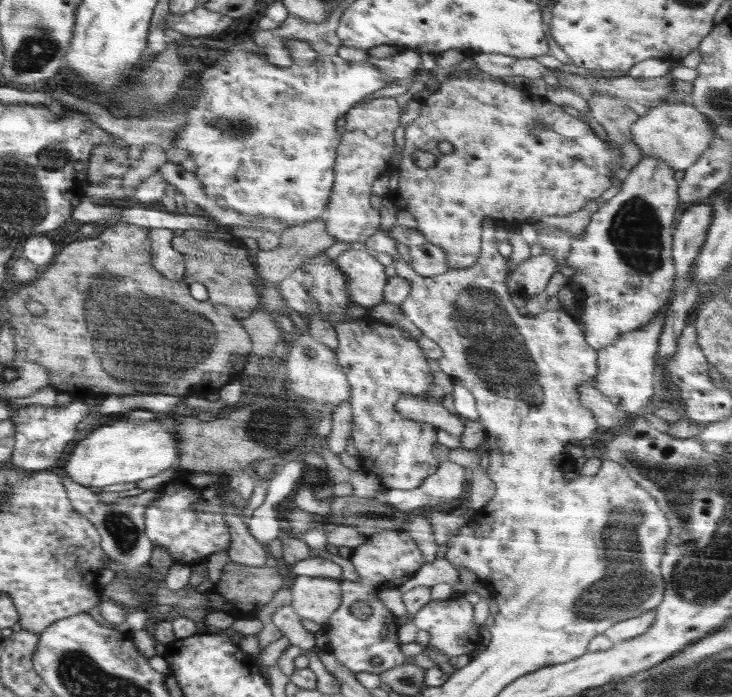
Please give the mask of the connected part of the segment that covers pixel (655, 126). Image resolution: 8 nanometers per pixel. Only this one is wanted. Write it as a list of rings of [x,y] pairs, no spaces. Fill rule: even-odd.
[[[666,103],[652,107],[644,116],[638,117],[629,127],[632,142],[640,148],[643,156],[652,156],[662,160],[674,170],[686,170],[698,160],[698,157],[710,146],[714,134],[708,118],[700,114],[692,104]]]

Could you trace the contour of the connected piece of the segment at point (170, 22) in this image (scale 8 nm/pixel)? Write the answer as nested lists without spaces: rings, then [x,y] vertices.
[[[197,6],[193,11],[184,14],[168,14],[167,26],[176,32],[193,37],[218,34],[226,30],[234,19],[232,17],[212,12],[203,6]]]

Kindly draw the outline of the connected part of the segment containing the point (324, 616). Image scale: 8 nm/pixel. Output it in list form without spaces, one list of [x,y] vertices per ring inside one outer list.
[[[298,575],[290,587],[295,614],[319,626],[324,626],[342,603],[340,581],[337,579]]]

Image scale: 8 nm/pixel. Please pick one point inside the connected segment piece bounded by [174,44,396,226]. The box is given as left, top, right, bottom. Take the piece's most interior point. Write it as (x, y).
(264, 138)

